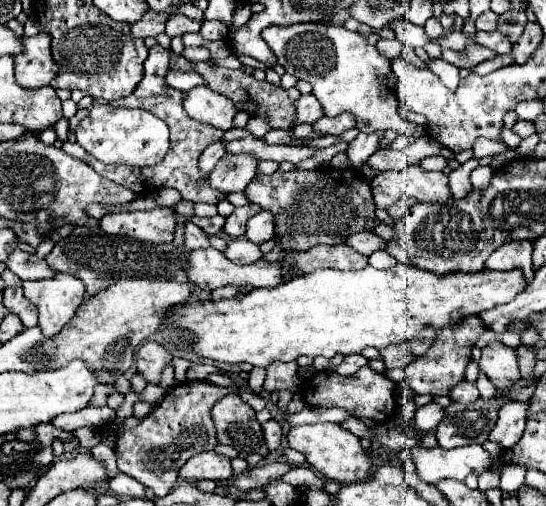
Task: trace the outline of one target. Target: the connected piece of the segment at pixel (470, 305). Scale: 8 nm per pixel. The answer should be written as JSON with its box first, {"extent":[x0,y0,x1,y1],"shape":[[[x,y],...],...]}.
{"extent":[171,263,527,367],"shape":[[[397,263],[391,269],[375,269],[367,265],[361,271],[339,271],[339,269],[317,269],[313,273],[295,277],[273,289],[253,289],[241,299],[227,301],[203,301],[189,303],[185,307],[175,307],[171,311],[171,321],[177,327],[187,329],[195,335],[193,351],[207,359],[223,363],[247,361],[255,367],[267,367],[273,361],[295,361],[301,355],[323,355],[333,357],[335,353],[351,355],[361,353],[365,347],[385,349],[393,343],[403,343],[417,337],[423,329],[455,329],[467,315],[477,315],[495,305],[509,303],[527,281],[519,269],[511,271],[489,271],[479,273],[447,273],[437,275],[423,271],[413,265]]]}

